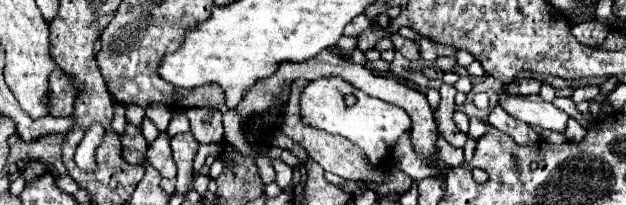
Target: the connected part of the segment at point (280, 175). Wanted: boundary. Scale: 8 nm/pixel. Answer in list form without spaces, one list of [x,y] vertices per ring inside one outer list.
[[[273,158],[271,160],[273,162],[273,168],[275,168],[275,182],[281,186],[281,188],[285,188],[285,186],[289,186],[289,182],[293,180],[293,168],[291,166],[287,166],[281,158]]]

